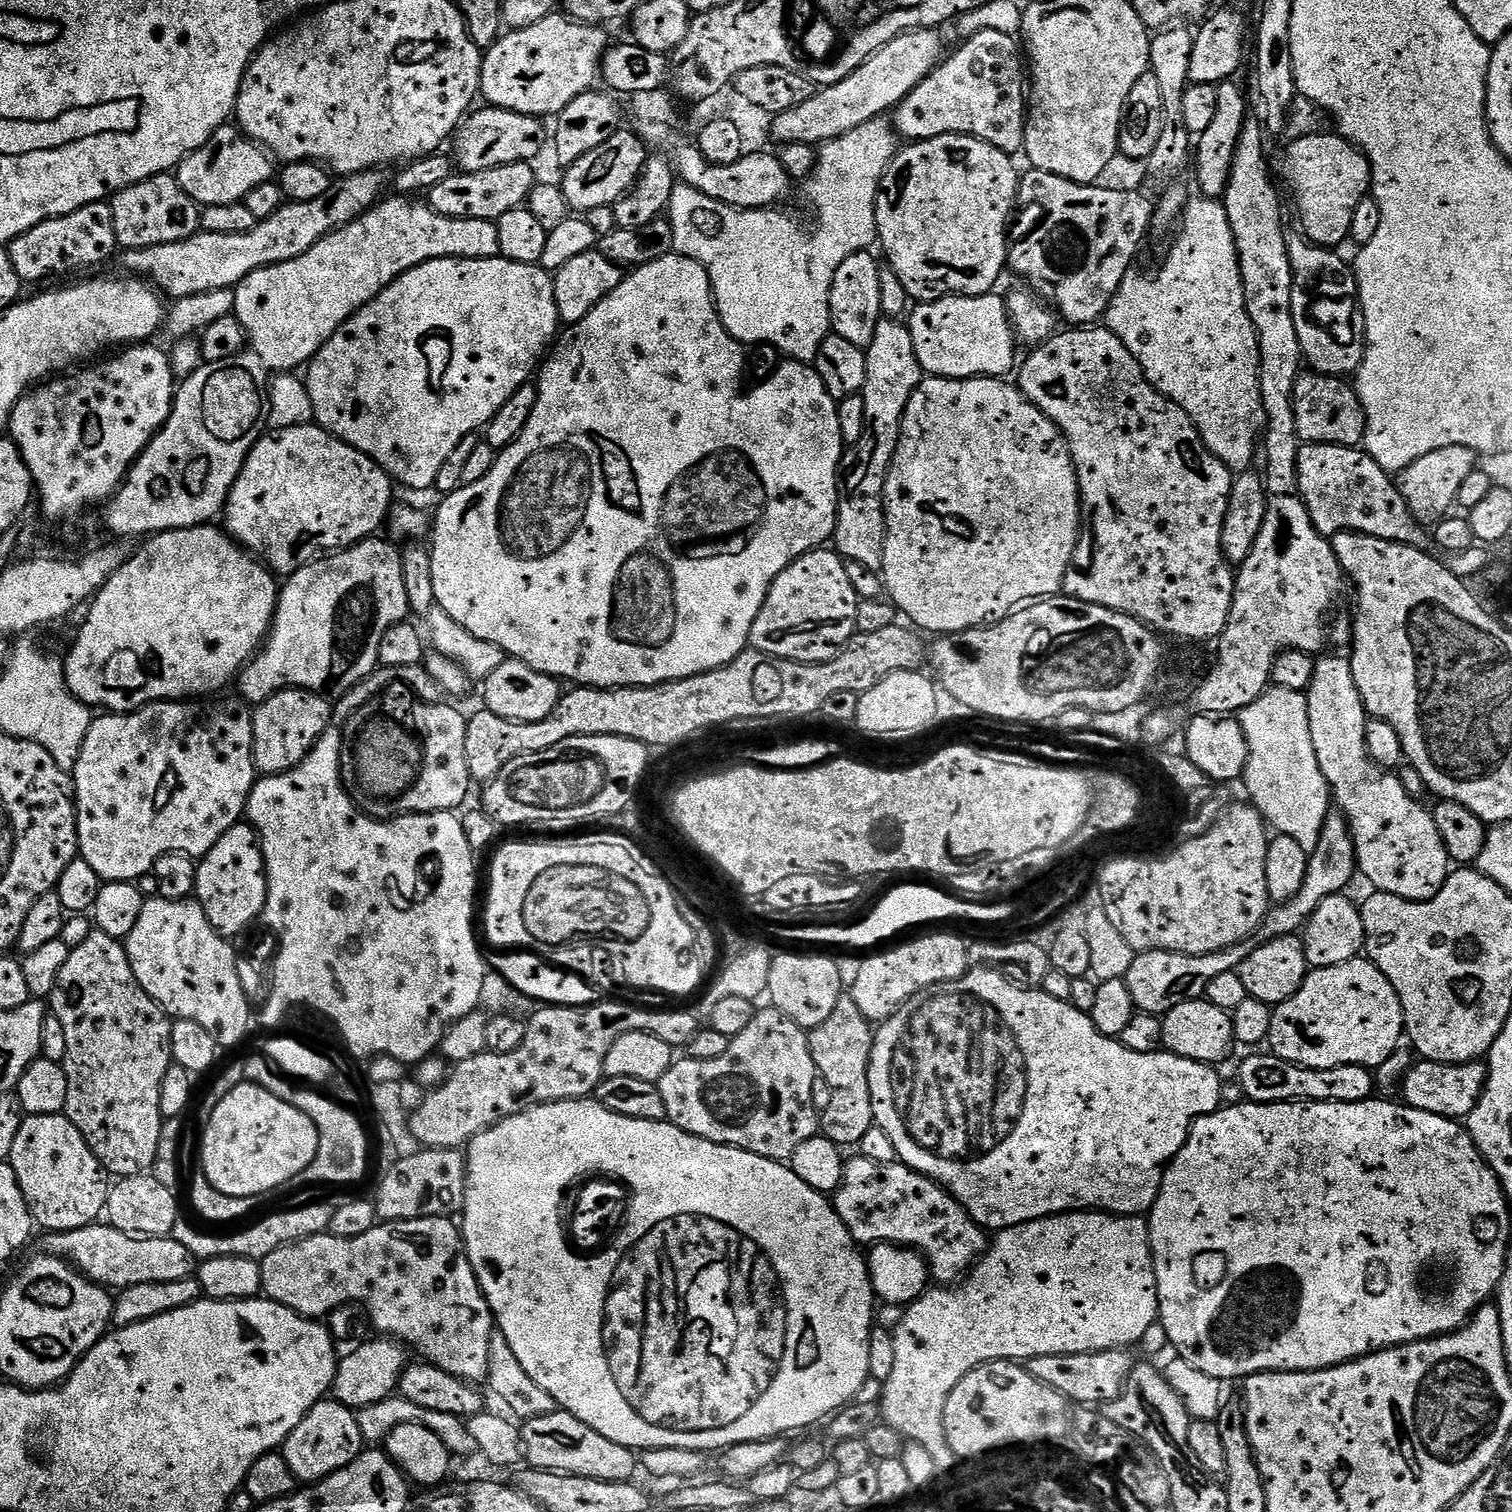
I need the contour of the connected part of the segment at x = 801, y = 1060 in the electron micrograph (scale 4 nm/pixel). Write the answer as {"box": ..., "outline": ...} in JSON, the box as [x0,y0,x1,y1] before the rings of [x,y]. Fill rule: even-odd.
{"box":[658,1011,820,1162],"outline":[[[757,1011],[750,1026],[746,1026],[742,1034],[729,1039],[726,1054],[705,1060],[677,1059],[658,1083],[662,1102],[666,1102],[669,1124],[710,1142],[741,1148],[762,1158],[788,1162],[802,1142],[820,1132],[820,1116],[814,1106],[814,1082],[818,1073],[810,1054],[808,1032],[780,1012],[767,1011]]]}

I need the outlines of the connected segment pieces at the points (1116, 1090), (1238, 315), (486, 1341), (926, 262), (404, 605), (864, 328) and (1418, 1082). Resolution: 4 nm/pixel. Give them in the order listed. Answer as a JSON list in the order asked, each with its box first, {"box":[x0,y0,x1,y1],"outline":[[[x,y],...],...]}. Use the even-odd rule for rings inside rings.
[{"box":[868,966,1222,1230],"outline":[[[979,966],[973,967],[965,976],[957,980],[951,980],[945,984],[935,984],[933,988],[923,988],[918,994],[910,997],[901,1008],[897,1008],[895,1014],[889,1020],[883,1021],[875,1029],[872,1038],[872,1057],[870,1058],[870,1070],[868,1071],[870,1074],[870,1098],[874,1106],[874,1124],[875,1127],[886,1130],[890,1142],[894,1142],[897,1161],[908,1168],[914,1169],[916,1172],[921,1172],[924,1176],[930,1177],[934,1183],[941,1184],[943,1188],[947,1188],[949,1194],[970,1214],[970,1218],[974,1223],[979,1224],[985,1230],[999,1230],[1010,1226],[1018,1226],[1038,1218],[1057,1216],[1060,1212],[1095,1210],[1097,1212],[1110,1212],[1113,1216],[1138,1216],[1151,1212],[1152,1203],[1158,1198],[1158,1190],[1162,1186],[1164,1170],[1168,1167],[1168,1163],[1176,1157],[1178,1150],[1182,1150],[1182,1146],[1192,1129],[1193,1122],[1198,1118],[1210,1115],[1221,1107],[1220,1090],[1222,1079],[1220,1080],[1220,1076],[1216,1072],[1219,1071],[1213,1065],[1175,1056],[1174,1053],[1167,1050],[1151,1052],[1150,1054],[1138,1054],[1120,1043],[1119,1039],[1103,1036],[1094,1026],[1091,1015],[1087,1012],[1079,1012],[1069,1001],[1050,998],[1050,994],[1035,988],[1022,988],[1008,979],[1003,972],[998,972],[994,968],[981,968]]]},{"box":[1106,198,1265,474],"outline":[[[1216,198],[1189,199],[1184,208],[1184,215],[1178,224],[1175,233],[1176,241],[1164,260],[1164,265],[1156,272],[1156,280],[1148,276],[1139,276],[1136,270],[1129,272],[1128,277],[1121,282],[1119,290],[1114,294],[1106,313],[1106,327],[1124,343],[1126,350],[1130,350],[1132,357],[1142,366],[1146,378],[1163,396],[1173,400],[1183,412],[1192,420],[1192,424],[1200,432],[1204,439],[1204,445],[1211,450],[1216,457],[1224,463],[1233,474],[1249,471],[1253,467],[1252,459],[1258,456],[1258,441],[1265,431],[1264,407],[1262,406],[1262,394],[1260,393],[1260,351],[1258,350],[1258,338],[1254,330],[1254,322],[1250,322],[1250,314],[1246,314],[1246,298],[1242,290],[1242,274],[1240,263],[1236,253],[1234,234],[1230,230],[1230,218],[1226,218],[1226,210],[1223,203]],[[1222,304],[1230,305],[1230,310],[1222,310]]]},{"box":[259,1216,494,1382],"outline":[[[427,1216],[417,1220],[394,1220],[391,1222],[377,1223],[376,1227],[366,1230],[366,1234],[358,1234],[358,1238],[338,1238],[331,1234],[323,1236],[311,1236],[305,1240],[299,1240],[297,1244],[287,1244],[274,1254],[270,1254],[266,1259],[259,1261],[262,1282],[260,1283],[263,1295],[267,1299],[278,1302],[290,1310],[294,1310],[300,1316],[309,1318],[324,1318],[335,1308],[340,1308],[344,1304],[354,1304],[363,1308],[368,1316],[369,1325],[376,1328],[377,1333],[391,1338],[397,1342],[403,1342],[405,1345],[413,1344],[421,1352],[423,1359],[429,1364],[438,1366],[446,1370],[446,1374],[454,1374],[454,1378],[466,1380],[469,1382],[484,1382],[488,1378],[488,1363],[490,1362],[490,1342],[494,1331],[494,1321],[492,1311],[478,1286],[478,1278],[470,1266],[467,1254],[464,1253],[464,1238],[457,1221],[447,1216]]]},{"box":[876,136,1021,302],"outline":[[[939,136],[929,140],[918,140],[901,147],[896,157],[890,162],[890,166],[884,172],[880,183],[880,192],[876,196],[876,235],[879,247],[884,247],[883,259],[887,267],[898,274],[902,286],[906,286],[906,294],[916,302],[929,300],[941,300],[944,296],[987,296],[993,291],[992,288],[1000,280],[1000,275],[1006,272],[1008,262],[1008,219],[1012,216],[1012,207],[1015,209],[1020,195],[1021,173],[1016,172],[1016,164],[1009,153],[1001,148],[995,148],[993,144],[982,142],[973,136]]]},{"box":[238,538,410,706],"outline":[[[380,538],[360,540],[350,548],[333,551],[311,564],[303,564],[283,581],[268,638],[238,677],[239,695],[249,705],[259,706],[286,688],[343,694],[376,671],[380,664],[382,634],[386,634],[390,626],[405,623],[410,616],[406,582],[402,576],[401,549],[396,549],[388,540],[376,539]]]},{"box":[830,250,882,350],"outline":[[[868,250],[850,254],[850,258],[846,258],[842,266],[838,266],[838,274],[834,274],[834,282],[830,286],[832,332],[865,350],[870,346],[870,342],[874,342],[874,330],[878,330],[878,322],[882,318],[882,264],[879,259],[876,261],[872,254]]]},{"box":[1402,1059,1488,1121],"outline":[[[1421,1059],[1413,1063],[1403,1078],[1402,1100],[1410,1108],[1463,1121],[1472,1113],[1474,1106],[1478,1106],[1487,1081],[1488,1070],[1483,1063],[1439,1064],[1433,1060]]]}]

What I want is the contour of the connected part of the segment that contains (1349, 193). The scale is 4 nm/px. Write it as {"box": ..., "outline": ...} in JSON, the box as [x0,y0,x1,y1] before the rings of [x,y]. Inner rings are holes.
{"box":[1284,130,1372,249],"outline":[[[1328,130],[1319,132],[1316,136],[1298,138],[1287,146],[1289,148],[1284,152],[1284,176],[1288,179],[1288,188],[1292,191],[1293,198],[1296,199],[1300,224],[1305,228],[1303,231],[1307,239],[1322,248],[1339,249],[1339,244],[1352,235],[1350,218],[1354,218],[1354,206],[1358,206],[1358,202],[1362,202],[1362,198],[1369,195],[1372,186],[1372,167],[1366,154],[1343,136]]]}

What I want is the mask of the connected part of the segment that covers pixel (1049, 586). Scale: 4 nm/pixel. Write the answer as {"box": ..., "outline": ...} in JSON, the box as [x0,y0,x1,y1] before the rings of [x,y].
{"box":[882,376,1082,634],"outline":[[[928,376],[921,379],[904,411],[896,457],[892,459],[892,469],[888,471],[884,487],[886,542],[882,575],[891,603],[895,604],[903,615],[905,612],[913,620],[911,623],[925,633],[928,631],[936,632],[932,634],[947,634],[983,628],[989,624],[996,624],[999,620],[1005,620],[1029,602],[1061,595],[1064,579],[1072,567],[1072,559],[1080,541],[1082,521],[1080,483],[1068,439],[1060,433],[1060,427],[1053,420],[1046,418],[1046,414],[1042,414],[1038,406],[1034,406],[1024,397],[1015,383],[1007,384],[1008,382],[1004,378],[947,380],[945,376]]]}

